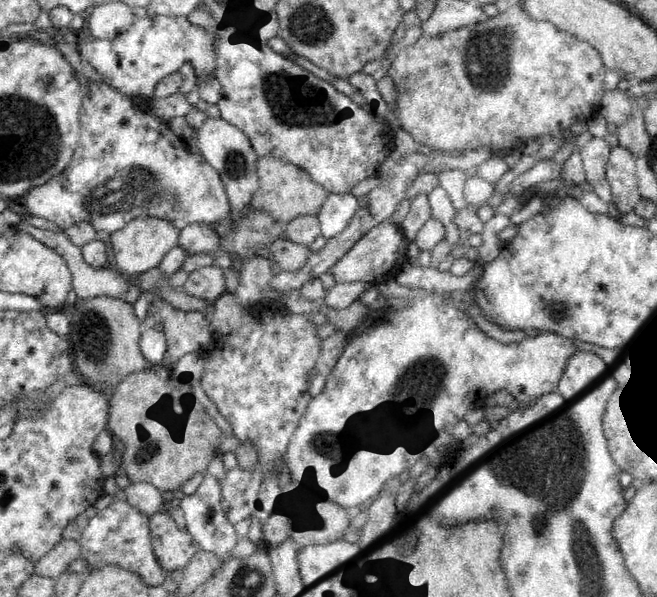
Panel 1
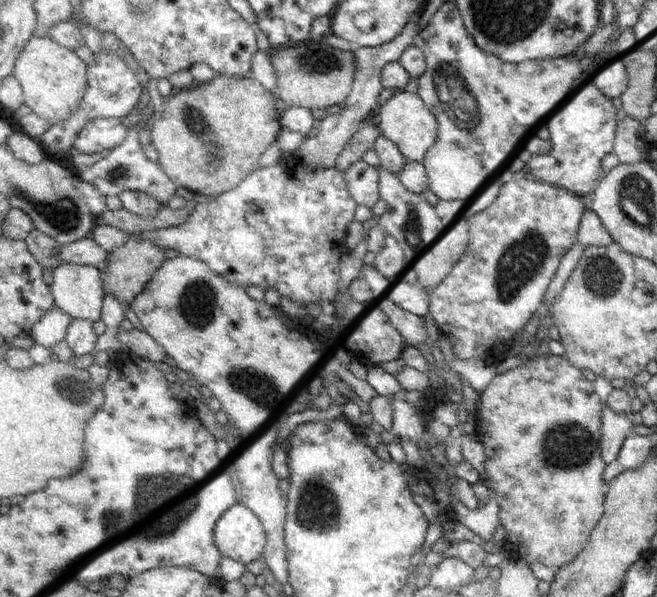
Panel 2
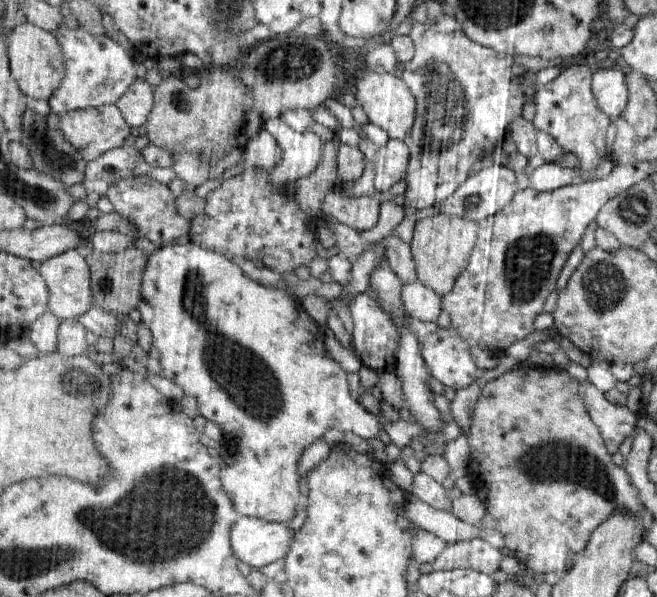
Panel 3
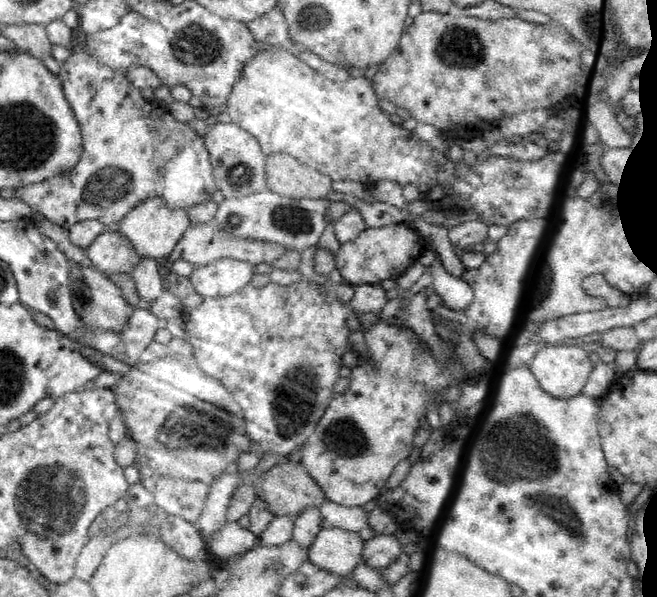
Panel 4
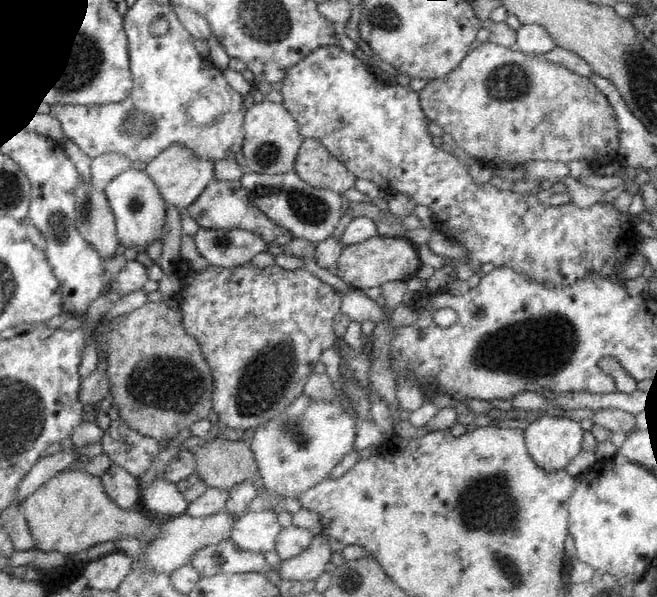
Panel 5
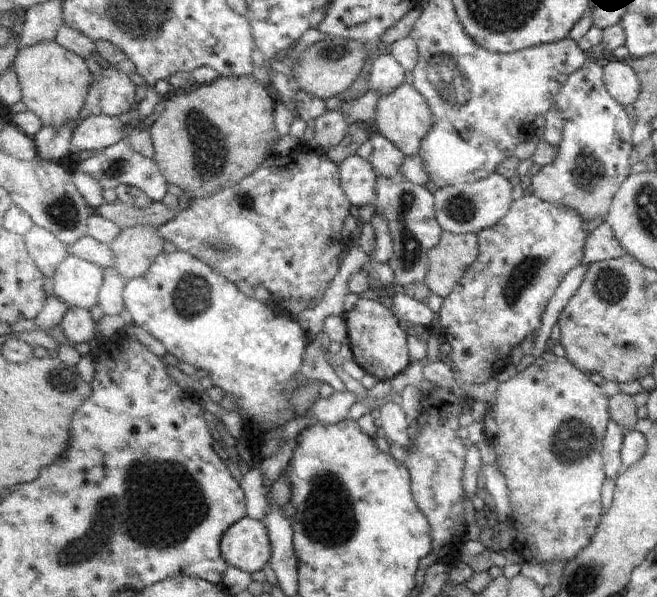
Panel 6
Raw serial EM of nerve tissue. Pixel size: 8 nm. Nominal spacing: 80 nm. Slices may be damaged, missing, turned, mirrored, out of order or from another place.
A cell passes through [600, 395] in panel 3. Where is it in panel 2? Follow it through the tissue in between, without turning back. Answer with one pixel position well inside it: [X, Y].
[616, 427]

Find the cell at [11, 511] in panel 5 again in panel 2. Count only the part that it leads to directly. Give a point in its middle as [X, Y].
[52, 8]

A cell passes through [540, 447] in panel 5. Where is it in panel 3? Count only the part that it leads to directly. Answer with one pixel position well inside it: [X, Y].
[257, 542]

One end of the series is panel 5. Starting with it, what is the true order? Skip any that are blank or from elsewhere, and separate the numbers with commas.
5, 4, 6, 2, 1, 3

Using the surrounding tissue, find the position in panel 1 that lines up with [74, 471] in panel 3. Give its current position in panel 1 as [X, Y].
[497, 536]

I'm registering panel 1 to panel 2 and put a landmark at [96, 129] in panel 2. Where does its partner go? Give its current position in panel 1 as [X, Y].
[165, 544]

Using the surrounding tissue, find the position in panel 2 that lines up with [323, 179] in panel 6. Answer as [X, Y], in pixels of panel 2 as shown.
[329, 185]

